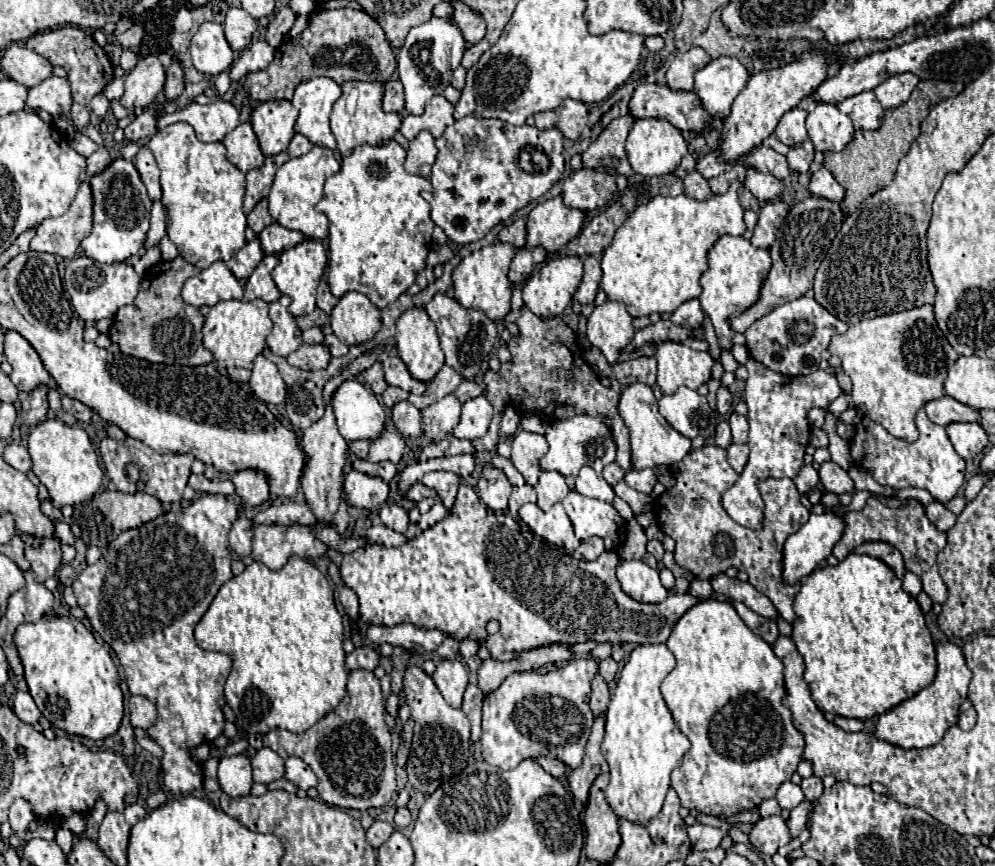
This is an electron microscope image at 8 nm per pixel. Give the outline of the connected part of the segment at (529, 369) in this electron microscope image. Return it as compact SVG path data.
M526 306L512 310L508 314L510 322L516 322L520 328L520 338L512 338L508 342L508 350L512 354L510 364L502 364L500 372L488 370L484 376L484 396L494 406L494 418L486 436L475 439L472 444L476 451L494 452L499 441L500 418L506 406L514 406L516 410L528 412L538 410L550 420L564 420L572 414L590 414L590 416L606 416L612 424L612 434L616 436L618 456L616 464L628 472L632 468L632 452L630 452L630 434L624 420L618 416L618 398L620 394L614 388L606 388L600 384L594 370L580 356L580 348L576 346L576 332L570 330L560 316L556 318L538 318Z

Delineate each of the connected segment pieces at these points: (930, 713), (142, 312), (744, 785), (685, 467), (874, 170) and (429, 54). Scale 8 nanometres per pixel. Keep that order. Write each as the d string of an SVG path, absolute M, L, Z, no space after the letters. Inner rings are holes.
M940 642L936 646L938 654L938 674L934 682L926 688L922 688L916 696L900 702L892 710L880 716L876 724L876 738L886 740L900 748L928 748L932 744L938 744L944 736L944 732L956 724L958 720L958 708L966 700L968 684L972 680L972 670L966 666L962 648L954 642Z
M180 254L174 260L160 260L154 264L142 278L140 292L136 300L120 312L116 312L114 322L110 326L110 338L120 346L124 354L160 362L160 364L178 364L178 366L202 366L214 360L212 352L208 352L202 344L202 326L204 316L198 308L184 304L180 290L186 278L196 276L200 270L186 262Z
M708 598L708 600L700 600L698 604L694 604L672 628L672 634L666 642L666 646L670 648L670 652L676 656L676 668L664 678L662 682L662 696L666 706L670 708L674 722L678 724L678 728L690 738L692 748L682 756L682 762L678 768L672 770L672 788L678 792L678 798L682 802L682 806L686 808L696 808L698 812L704 814L716 814L716 816L730 816L734 812L740 812L744 808L756 808L760 806L762 800L776 796L778 786L784 780L790 780L790 776L796 772L798 764L800 764L800 756L804 750L804 740L800 736L800 732L796 732L796 728L792 726L792 718L788 708L782 706L782 696L784 696L784 666L780 662L780 658L774 654L772 646L766 644L762 638L758 638L756 634L750 632L750 628L744 624L744 620L738 616L736 608L728 602L728 600L716 600L716 598Z
M706 444L700 450L690 450L680 462L670 466L670 472L676 480L676 486L668 488L660 498L656 498L654 506L660 529L676 542L674 562L700 580L710 580L714 574L736 566L748 574L750 584L758 592L772 600L772 604L778 608L778 614L786 622L794 622L796 614L792 610L792 602L800 588L780 584L780 556L786 538L798 532L810 516L810 510L802 502L796 484L788 478L760 480L764 520L762 528L752 530L736 524L720 506L722 492L738 478L738 474L728 464L724 448Z
M922 80L914 88L914 92L910 94L906 104L886 110L884 122L876 132L874 130L872 132L856 130L854 140L842 152L824 152L824 168L828 168L834 174L834 178L846 188L846 198L842 202L844 214L852 214L864 198L886 188L894 180L898 160L910 150L910 144L920 134L920 122L928 116L930 108L936 102L940 102L948 96L952 96L952 84L950 82Z
M432 16L428 22L414 26L408 32L404 46L400 48L400 52L396 56L398 76L400 76L400 82L404 84L408 114L422 114L426 102L432 96L444 92L444 88L452 80L452 72L460 66L464 48L466 48L466 40L464 40L460 28L456 24L452 24L448 18Z

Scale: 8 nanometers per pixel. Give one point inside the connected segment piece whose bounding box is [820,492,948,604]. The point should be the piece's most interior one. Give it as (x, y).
(908, 529)

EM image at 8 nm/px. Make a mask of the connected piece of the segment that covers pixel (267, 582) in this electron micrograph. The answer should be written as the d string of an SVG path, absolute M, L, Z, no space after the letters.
M290 556L280 570L270 570L262 562L252 562L242 574L228 580L208 612L194 628L196 644L204 650L224 652L232 658L234 668L226 680L226 702L236 714L236 726L248 734L266 734L272 728L286 728L302 734L316 720L328 714L346 692L348 670L344 666L344 626L336 610L332 588L326 576L308 560Z

